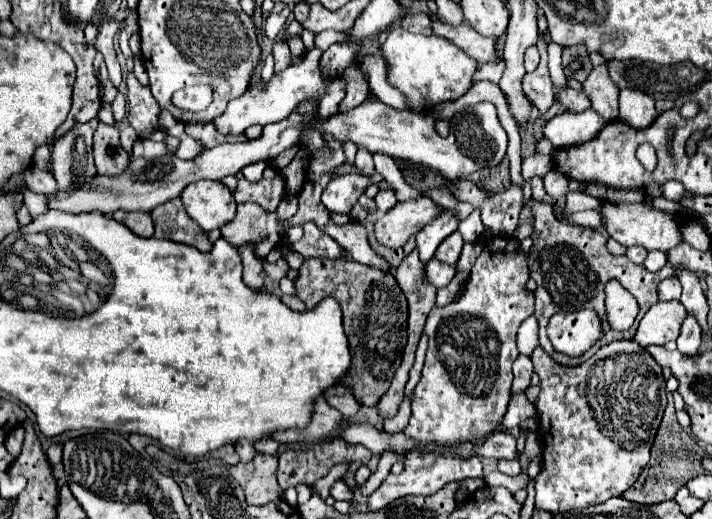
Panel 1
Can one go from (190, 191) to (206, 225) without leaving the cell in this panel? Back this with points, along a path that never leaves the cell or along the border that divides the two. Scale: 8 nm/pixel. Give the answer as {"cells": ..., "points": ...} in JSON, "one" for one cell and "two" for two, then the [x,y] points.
{"cells":"one","points":[[200,208]]}

